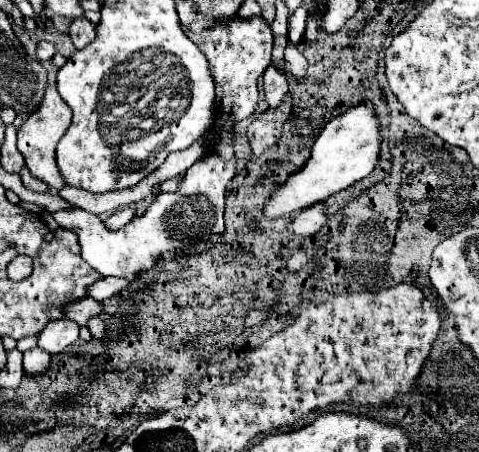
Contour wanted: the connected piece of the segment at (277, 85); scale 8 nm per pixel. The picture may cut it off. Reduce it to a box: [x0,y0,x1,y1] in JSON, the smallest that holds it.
[262,65,288,107]

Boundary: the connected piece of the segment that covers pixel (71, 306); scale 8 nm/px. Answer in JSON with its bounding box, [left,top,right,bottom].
[62,297,102,325]

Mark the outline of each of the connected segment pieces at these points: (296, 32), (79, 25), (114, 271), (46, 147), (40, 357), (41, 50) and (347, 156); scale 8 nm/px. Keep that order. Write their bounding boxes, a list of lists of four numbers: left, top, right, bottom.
[[288,7,308,43],[68,17,96,49],[52,155,236,277],[18,87,72,189],[24,347,50,373],[36,41,56,63],[264,103,380,219]]

